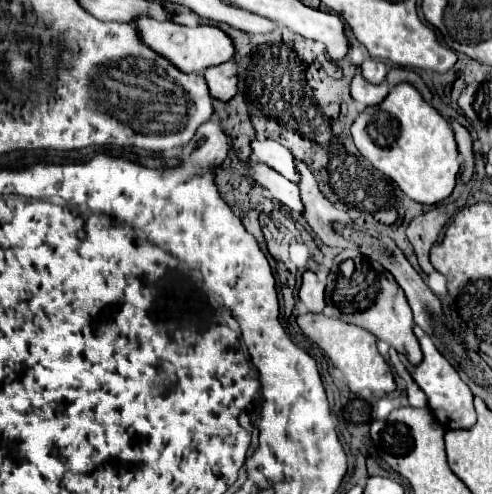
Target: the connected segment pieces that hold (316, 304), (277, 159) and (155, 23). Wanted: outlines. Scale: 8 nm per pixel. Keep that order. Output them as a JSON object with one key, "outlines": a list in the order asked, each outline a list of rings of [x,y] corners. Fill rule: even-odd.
{"outlines":[[[[304,272],[298,296],[310,312],[316,312],[316,314],[322,312],[322,308],[324,308],[324,284],[318,280],[318,276],[314,272]]],[[[254,140],[252,158],[258,162],[264,162],[266,166],[276,170],[290,182],[294,182],[294,184],[300,182],[300,172],[296,168],[296,160],[290,154],[290,150],[286,150],[282,144],[278,144],[274,140]]],[[[148,16],[138,18],[138,22],[134,22],[134,24],[138,26],[142,40],[146,44],[150,44],[150,48],[154,48],[162,56],[166,56],[172,64],[182,68],[182,72],[200,74],[204,68],[224,64],[226,60],[230,60],[234,56],[234,40],[224,30],[220,30],[218,26],[190,28],[190,26],[180,26],[172,20],[160,22],[160,20],[154,20],[154,18],[148,18]]]]}

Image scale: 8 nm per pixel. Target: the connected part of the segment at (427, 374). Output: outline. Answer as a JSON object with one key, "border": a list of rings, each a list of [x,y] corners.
{"border":[[[414,326],[414,334],[422,346],[424,352],[424,360],[418,366],[412,366],[406,358],[402,358],[404,366],[408,368],[410,376],[414,378],[414,382],[424,390],[424,394],[428,396],[428,406],[432,406],[432,414],[436,416],[438,422],[442,422],[444,428],[448,430],[458,430],[458,428],[470,428],[476,424],[476,410],[472,406],[472,390],[462,382],[462,378],[458,376],[458,372],[452,368],[452,364],[436,350],[436,346],[432,344],[430,336]]]}

